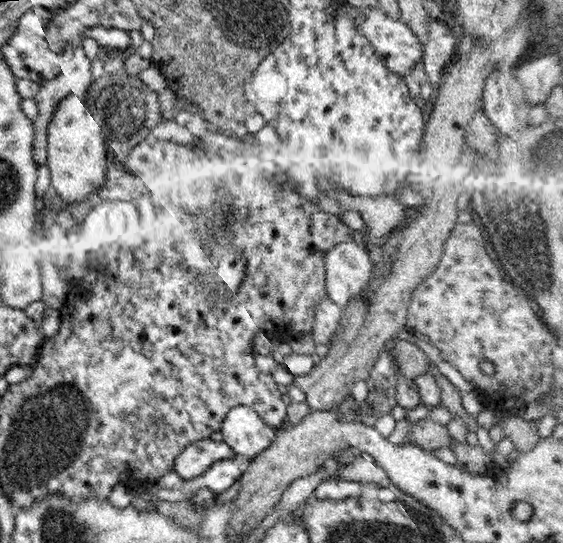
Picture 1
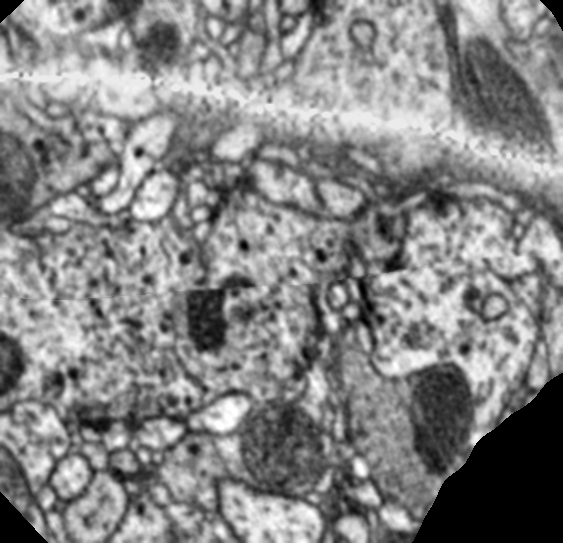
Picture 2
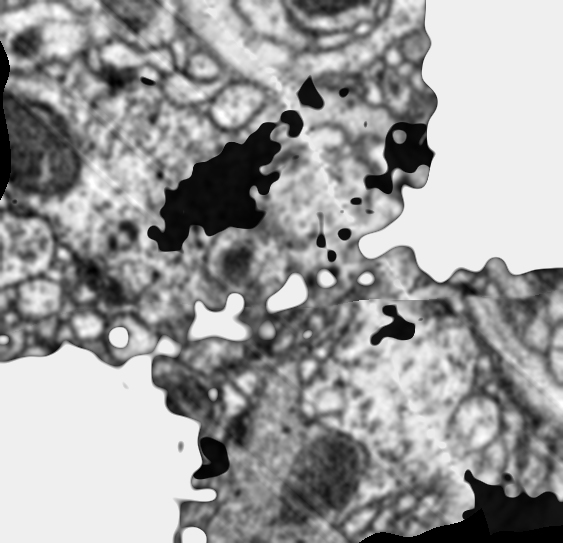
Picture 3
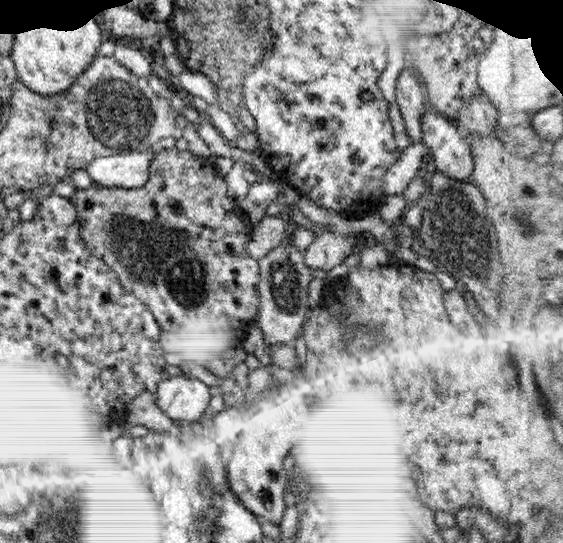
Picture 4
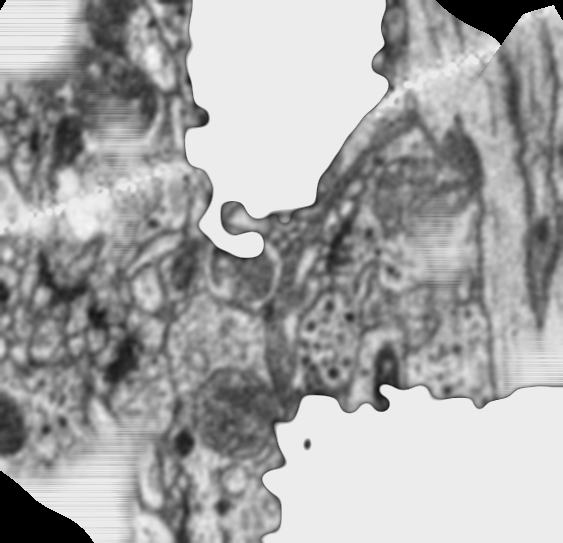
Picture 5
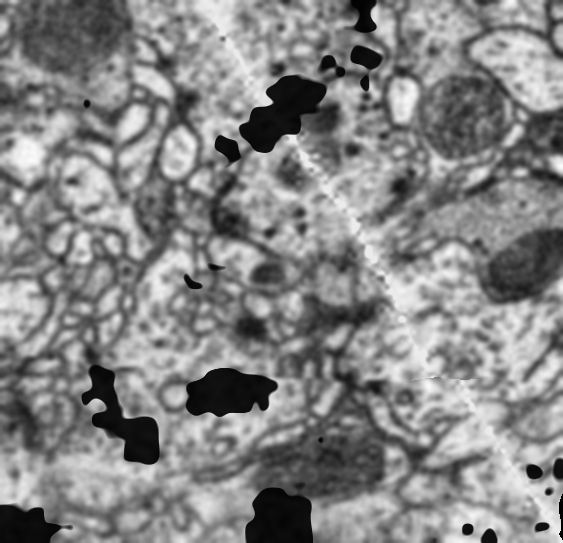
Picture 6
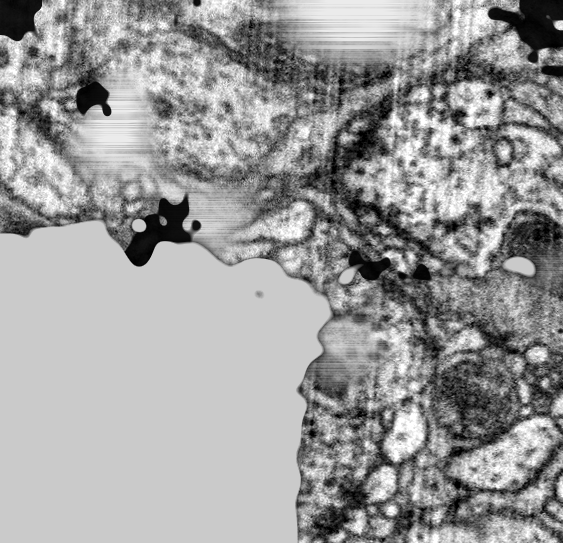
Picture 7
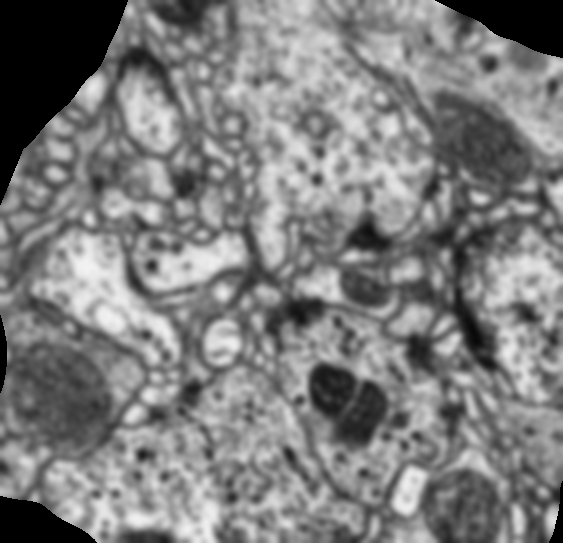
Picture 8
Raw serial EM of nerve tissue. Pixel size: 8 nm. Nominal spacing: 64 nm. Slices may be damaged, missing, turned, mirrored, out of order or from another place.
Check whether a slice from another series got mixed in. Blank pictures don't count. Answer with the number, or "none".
5

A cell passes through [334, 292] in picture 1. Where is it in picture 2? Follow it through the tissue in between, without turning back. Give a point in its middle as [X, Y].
[340, 202]

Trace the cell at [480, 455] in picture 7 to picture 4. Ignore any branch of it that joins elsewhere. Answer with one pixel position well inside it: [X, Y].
[57, 38]

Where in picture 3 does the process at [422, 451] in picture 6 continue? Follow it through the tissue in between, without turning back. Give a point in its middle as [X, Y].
[474, 423]

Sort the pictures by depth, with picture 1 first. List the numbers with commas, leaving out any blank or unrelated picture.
1, 3, 7, 2, 6, 8, 4

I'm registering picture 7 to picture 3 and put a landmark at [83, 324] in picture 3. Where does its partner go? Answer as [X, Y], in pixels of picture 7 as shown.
[382, 488]

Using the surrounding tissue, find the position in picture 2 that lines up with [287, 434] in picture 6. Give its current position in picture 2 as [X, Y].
[460, 109]

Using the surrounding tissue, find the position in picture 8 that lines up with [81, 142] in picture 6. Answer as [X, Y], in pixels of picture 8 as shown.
[128, 305]

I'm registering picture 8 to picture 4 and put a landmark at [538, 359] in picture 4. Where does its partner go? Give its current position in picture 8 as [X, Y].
[382, 43]

